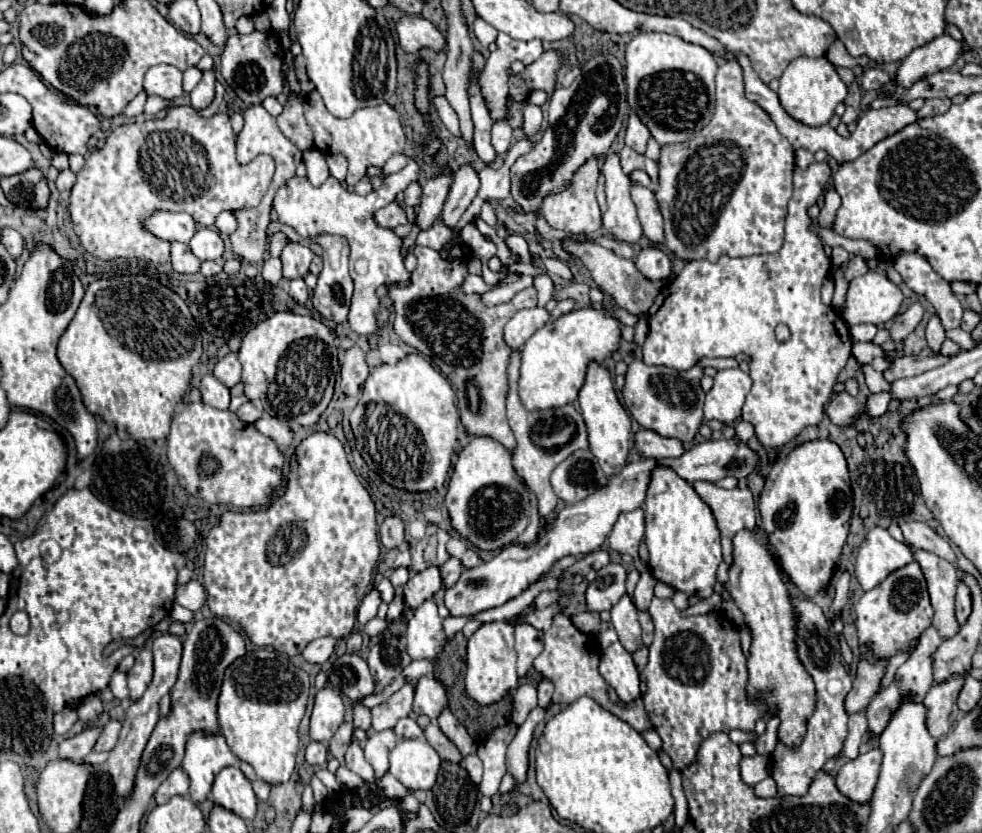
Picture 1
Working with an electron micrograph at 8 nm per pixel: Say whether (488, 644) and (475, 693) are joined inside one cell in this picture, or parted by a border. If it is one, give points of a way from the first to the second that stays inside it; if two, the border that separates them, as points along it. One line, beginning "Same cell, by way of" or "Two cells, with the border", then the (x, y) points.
Same cell, by way of (478, 667), (474, 688)

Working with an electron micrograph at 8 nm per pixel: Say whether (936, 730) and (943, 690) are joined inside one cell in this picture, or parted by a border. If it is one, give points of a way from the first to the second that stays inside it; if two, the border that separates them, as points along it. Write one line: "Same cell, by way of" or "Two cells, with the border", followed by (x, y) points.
Same cell, by way of (936, 709)

